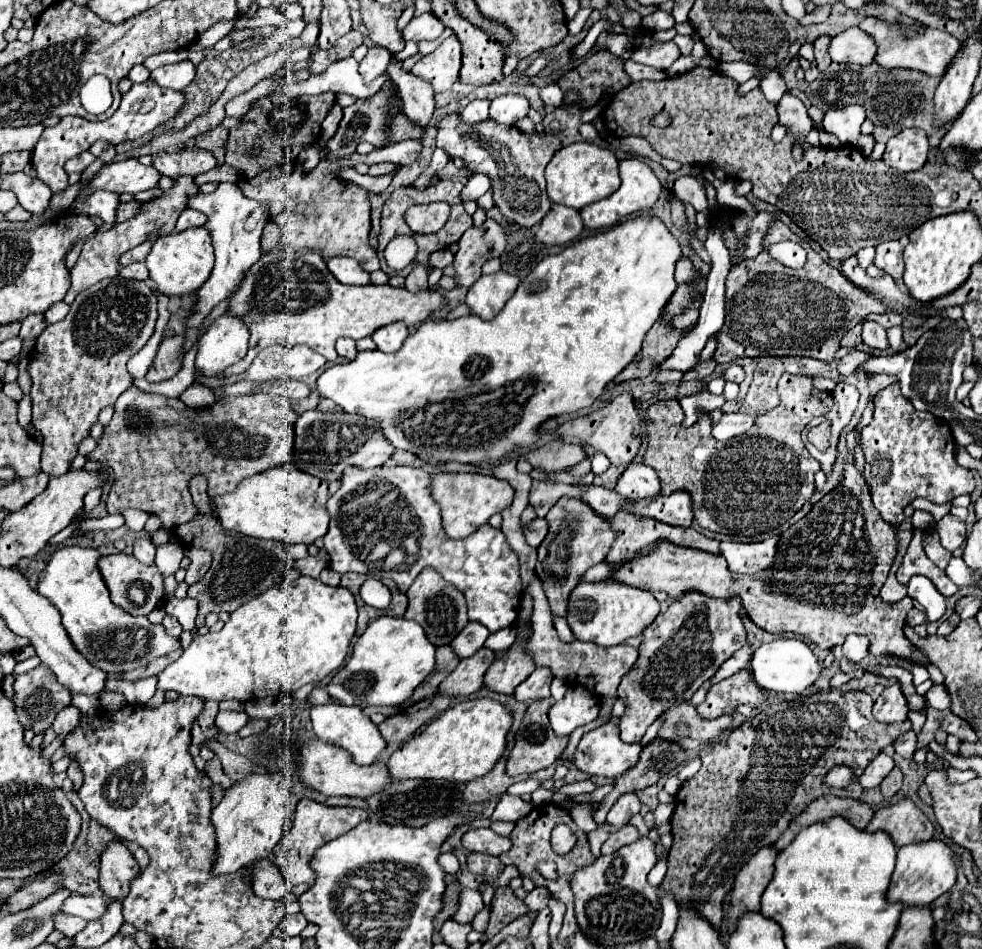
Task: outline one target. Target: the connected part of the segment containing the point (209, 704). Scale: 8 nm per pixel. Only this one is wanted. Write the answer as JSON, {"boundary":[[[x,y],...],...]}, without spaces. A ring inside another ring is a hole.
{"boundary":[[[205,701],[203,703],[201,717],[197,717],[197,721],[193,721],[193,727],[191,727],[191,741],[193,741],[193,745],[201,745],[205,739],[217,737],[217,729],[213,729],[217,711],[219,711],[217,701]]]}

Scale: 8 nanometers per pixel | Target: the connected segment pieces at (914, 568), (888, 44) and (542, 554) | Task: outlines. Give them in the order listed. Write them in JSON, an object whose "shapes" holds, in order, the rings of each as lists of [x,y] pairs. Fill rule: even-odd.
{"shapes":[[[[917,529],[913,531],[909,549],[903,557],[901,567],[897,569],[897,581],[901,585],[909,585],[909,579],[913,575],[925,575],[937,587],[937,591],[941,595],[945,595],[945,597],[955,595],[959,587],[947,579],[943,569],[937,569],[937,565],[933,565],[933,561],[929,561],[929,557],[925,557],[925,551],[921,545],[921,535],[923,535],[923,531],[917,531]]],[[[865,17],[859,23],[859,29],[873,37],[873,41],[877,45],[875,63],[881,65],[881,67],[887,67],[887,69],[893,69],[893,67],[917,69],[917,71],[923,71],[927,75],[943,77],[945,69],[951,65],[953,57],[957,55],[957,49],[961,49],[961,43],[953,35],[949,35],[945,31],[939,31],[939,29],[927,29],[925,27],[925,35],[901,37],[901,33],[899,33],[901,25],[889,25],[881,19],[875,19],[875,17]]],[[[561,499],[555,503],[555,507],[547,513],[549,533],[545,541],[539,545],[539,559],[535,573],[541,577],[549,607],[553,617],[565,617],[567,613],[567,599],[569,593],[577,587],[579,579],[585,575],[585,571],[597,563],[601,563],[615,539],[615,533],[609,527],[609,521],[599,517],[587,503],[581,499]]]]}

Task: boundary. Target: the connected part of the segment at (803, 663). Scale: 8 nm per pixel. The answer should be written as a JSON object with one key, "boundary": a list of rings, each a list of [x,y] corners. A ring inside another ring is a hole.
{"boundary":[[[773,639],[771,643],[761,645],[753,657],[751,657],[751,675],[755,683],[765,689],[765,691],[775,691],[775,693],[803,693],[805,687],[817,681],[821,673],[821,665],[817,663],[817,657],[809,649],[807,643],[799,639]]]}

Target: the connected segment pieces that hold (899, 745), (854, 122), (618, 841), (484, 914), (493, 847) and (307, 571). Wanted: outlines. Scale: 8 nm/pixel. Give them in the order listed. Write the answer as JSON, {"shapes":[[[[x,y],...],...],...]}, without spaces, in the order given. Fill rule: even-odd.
{"shapes":[[[[915,731],[901,733],[901,737],[897,737],[897,743],[893,747],[895,747],[897,755],[911,759],[913,753],[915,753],[915,747],[917,747],[917,735],[915,735]]],[[[849,105],[837,111],[827,111],[821,127],[823,131],[835,135],[841,145],[857,145],[859,139],[859,127],[865,121],[865,109],[861,105]]],[[[625,825],[621,831],[609,835],[609,839],[603,843],[601,853],[603,853],[603,855],[615,853],[617,849],[621,849],[621,847],[625,847],[625,845],[637,841],[637,839],[639,839],[639,831],[637,831],[633,825]]],[[[485,907],[485,909],[483,909],[479,915],[475,915],[475,919],[473,919],[471,927],[473,927],[473,931],[485,933],[485,929],[487,929],[487,923],[489,923],[489,909]]],[[[469,829],[463,835],[463,847],[467,851],[487,853],[487,855],[501,855],[511,849],[511,839],[501,837],[491,829]]],[[[321,549],[315,557],[305,557],[305,559],[299,559],[299,561],[293,561],[293,569],[297,569],[301,575],[307,575],[307,577],[313,577],[313,579],[319,579],[319,573],[329,565],[329,555],[325,549]]]]}

